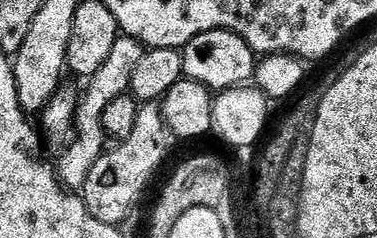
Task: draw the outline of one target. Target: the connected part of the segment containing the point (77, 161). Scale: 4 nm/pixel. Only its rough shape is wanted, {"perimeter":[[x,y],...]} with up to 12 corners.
{"perimeter":[[120,36],[86,79],[60,182],[82,191],[108,149],[105,108],[131,89],[145,48]]}

